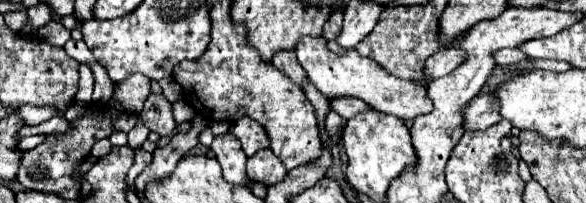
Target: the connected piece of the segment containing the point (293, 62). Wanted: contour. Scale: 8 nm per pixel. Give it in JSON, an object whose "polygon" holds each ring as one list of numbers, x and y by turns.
{"polygon":[[280,52,280,54,276,54,274,60,272,60,272,64,274,64,280,72,284,72,284,74,286,74,294,84,298,84,298,86,308,80,308,74,300,68,294,52]]}

